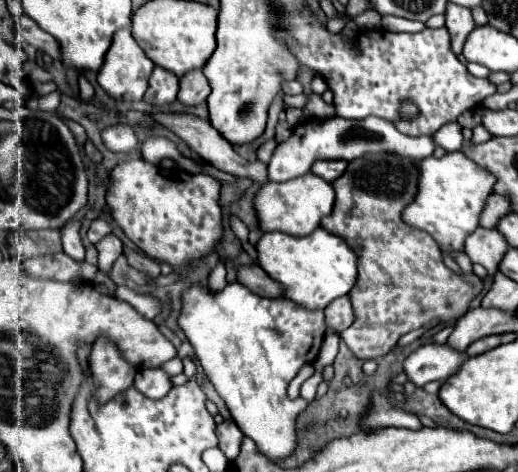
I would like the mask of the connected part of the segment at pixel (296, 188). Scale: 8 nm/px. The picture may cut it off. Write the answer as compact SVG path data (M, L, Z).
M305 173L297 179L289 179L283 183L261 185L261 189L253 197L253 207L255 207L259 229L263 233L281 231L291 237L305 237L319 227L321 217L331 213L333 199L335 199L335 191L327 181L319 179L313 173Z

